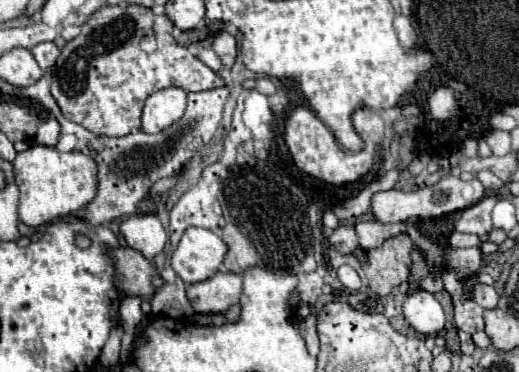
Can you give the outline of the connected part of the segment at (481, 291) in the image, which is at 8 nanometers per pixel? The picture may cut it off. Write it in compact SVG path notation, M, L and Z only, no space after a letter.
M473 280L473 300L481 306L481 308L495 308L499 294L495 292L493 286L487 286L479 280Z

